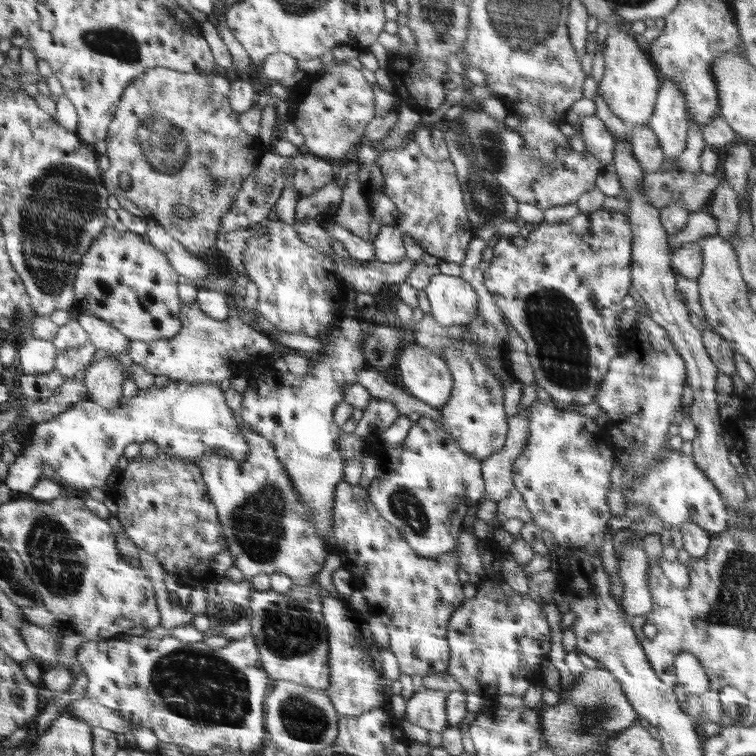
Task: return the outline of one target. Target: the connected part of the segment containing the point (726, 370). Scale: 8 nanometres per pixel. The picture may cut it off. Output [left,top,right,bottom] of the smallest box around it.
[701,329,736,376]

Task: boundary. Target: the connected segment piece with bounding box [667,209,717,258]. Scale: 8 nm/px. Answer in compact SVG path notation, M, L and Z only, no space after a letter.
M709 209L698 210L696 212L690 213L687 225L676 234L668 235L667 234L667 243L670 249L670 258L672 253L676 251L677 248L680 248L683 244L694 243L696 240L701 238L706 238L707 236L712 236L717 234L717 220L709 213Z

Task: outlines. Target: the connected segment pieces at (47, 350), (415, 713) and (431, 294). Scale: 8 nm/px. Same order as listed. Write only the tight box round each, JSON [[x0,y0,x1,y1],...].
[[16,337,57,374],[405,690,448,733],[425,274,478,326]]

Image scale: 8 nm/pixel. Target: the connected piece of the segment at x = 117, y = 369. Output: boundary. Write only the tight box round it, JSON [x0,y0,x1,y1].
[83,357,126,409]

